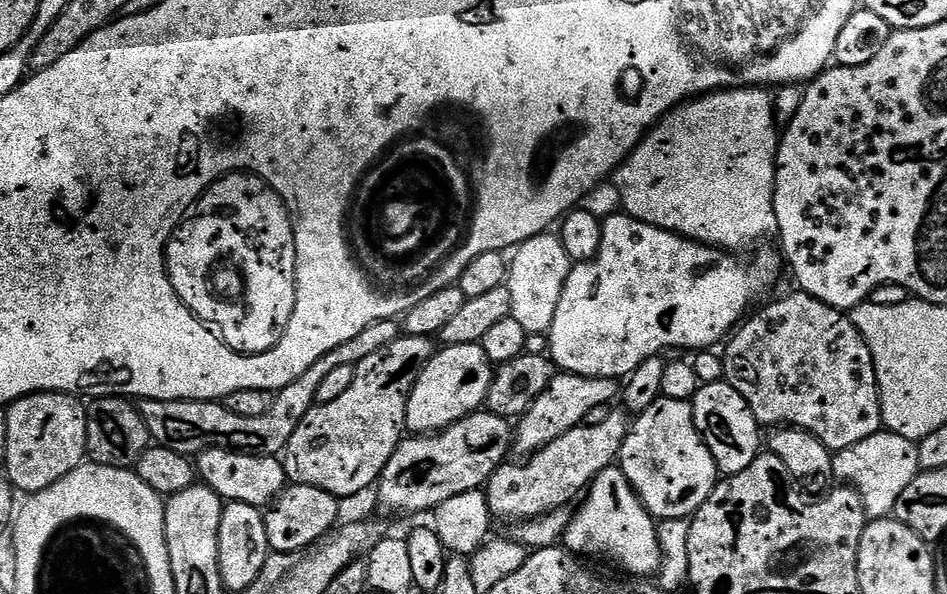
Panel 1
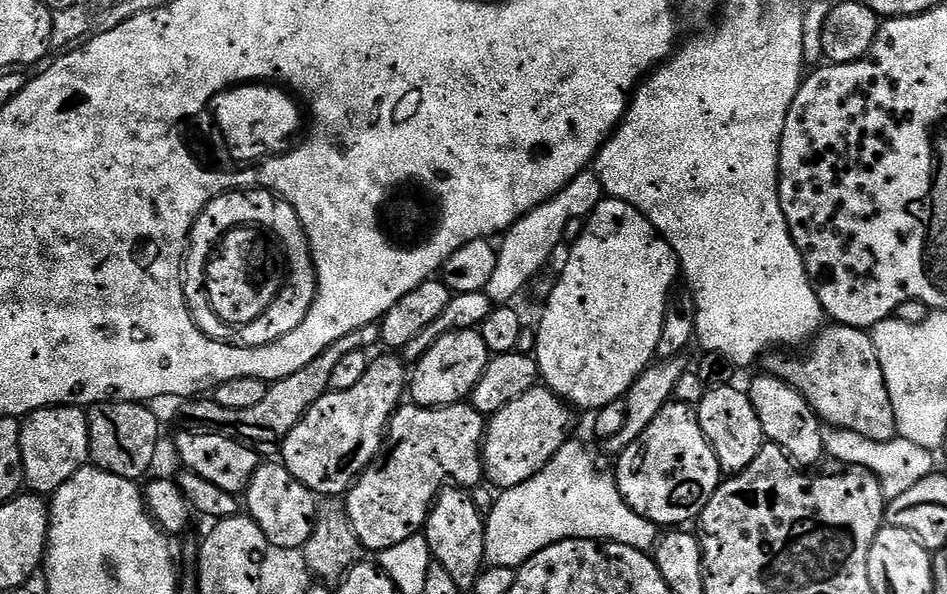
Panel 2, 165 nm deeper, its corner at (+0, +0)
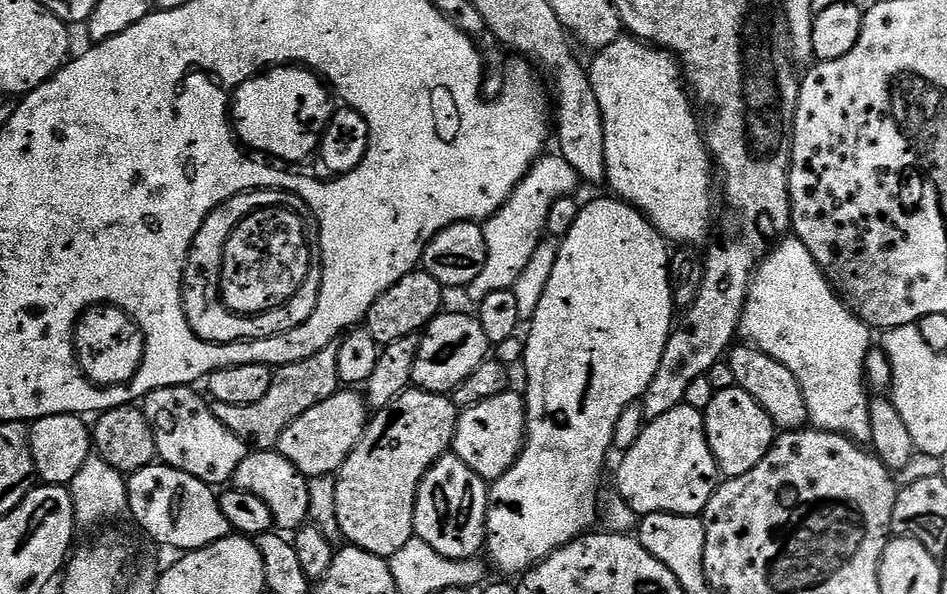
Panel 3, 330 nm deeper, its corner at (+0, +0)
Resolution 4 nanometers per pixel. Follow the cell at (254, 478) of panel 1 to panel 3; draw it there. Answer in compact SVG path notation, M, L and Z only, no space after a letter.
M192 386L154 390L142 401L144 416L154 430L156 454L163 463L211 486L224 486L235 477L238 466L250 449L229 428L222 426L222 422L218 422L211 407L200 408L205 397L200 397L196 390Z

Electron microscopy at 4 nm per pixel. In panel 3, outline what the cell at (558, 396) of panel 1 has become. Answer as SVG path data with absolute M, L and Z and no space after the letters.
M509 390L497 394L495 398L486 398L478 406L463 409L456 417L456 433L452 439L451 451L474 474L486 482L495 482L514 466L514 462L524 449L524 437L528 430L528 409L523 395L519 391Z

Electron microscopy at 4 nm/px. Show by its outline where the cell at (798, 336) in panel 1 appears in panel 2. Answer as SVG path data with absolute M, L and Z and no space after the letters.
M833 323L816 333L808 350L801 360L792 356L796 354L765 355L763 371L785 380L791 388L800 391L802 398L806 398L825 425L845 428L874 442L897 439L894 406L886 390L882 366L878 362L871 335L863 328Z

